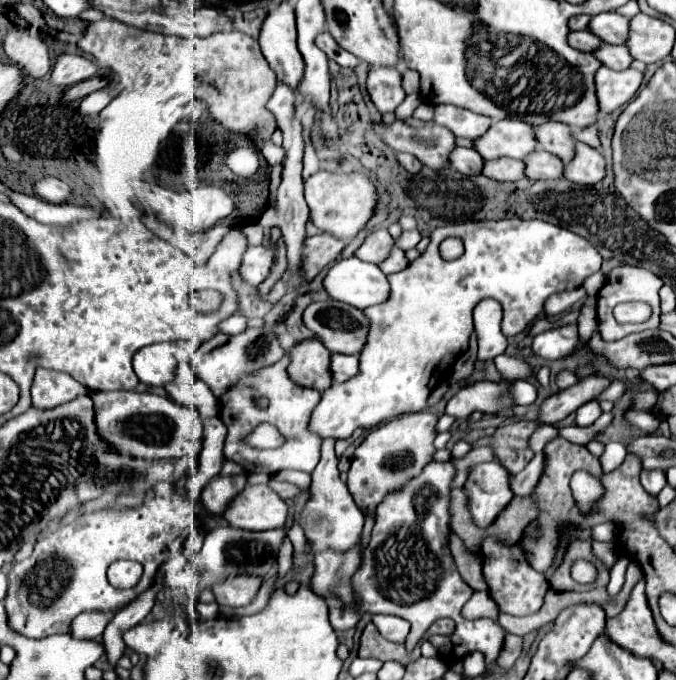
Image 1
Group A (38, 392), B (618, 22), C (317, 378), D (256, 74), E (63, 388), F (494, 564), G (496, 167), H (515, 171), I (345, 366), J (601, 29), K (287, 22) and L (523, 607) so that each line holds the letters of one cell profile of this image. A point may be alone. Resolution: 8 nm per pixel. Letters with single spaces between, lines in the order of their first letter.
A E
B J
C
D
F L
G H
I
K

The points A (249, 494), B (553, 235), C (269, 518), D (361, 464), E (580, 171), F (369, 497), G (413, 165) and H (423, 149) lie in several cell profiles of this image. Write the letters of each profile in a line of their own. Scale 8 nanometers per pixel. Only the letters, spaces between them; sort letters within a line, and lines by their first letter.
A C
B
D F
E
G
H

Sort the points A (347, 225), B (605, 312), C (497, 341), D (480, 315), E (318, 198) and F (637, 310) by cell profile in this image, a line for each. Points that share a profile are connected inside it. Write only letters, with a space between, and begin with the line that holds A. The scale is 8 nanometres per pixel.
A E
B
C D
F

